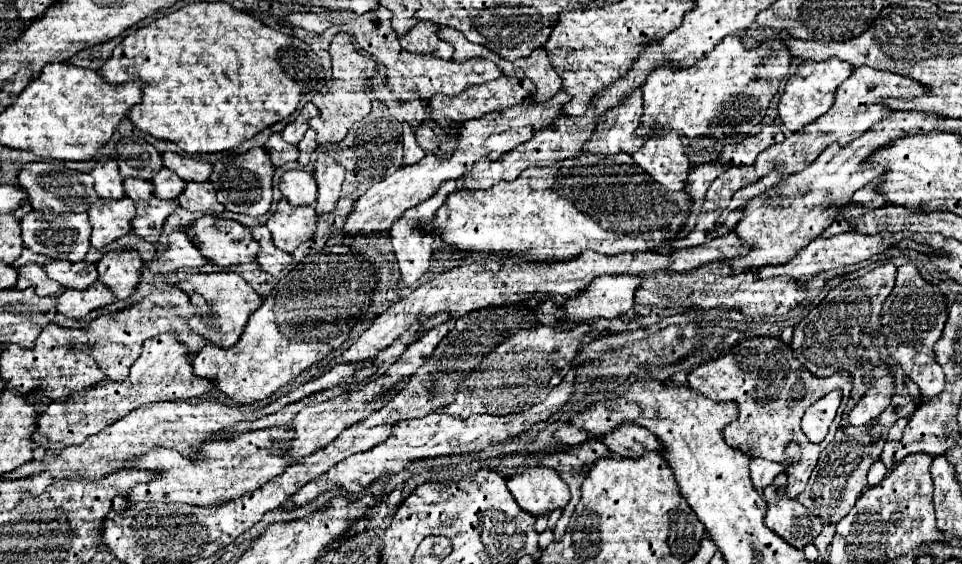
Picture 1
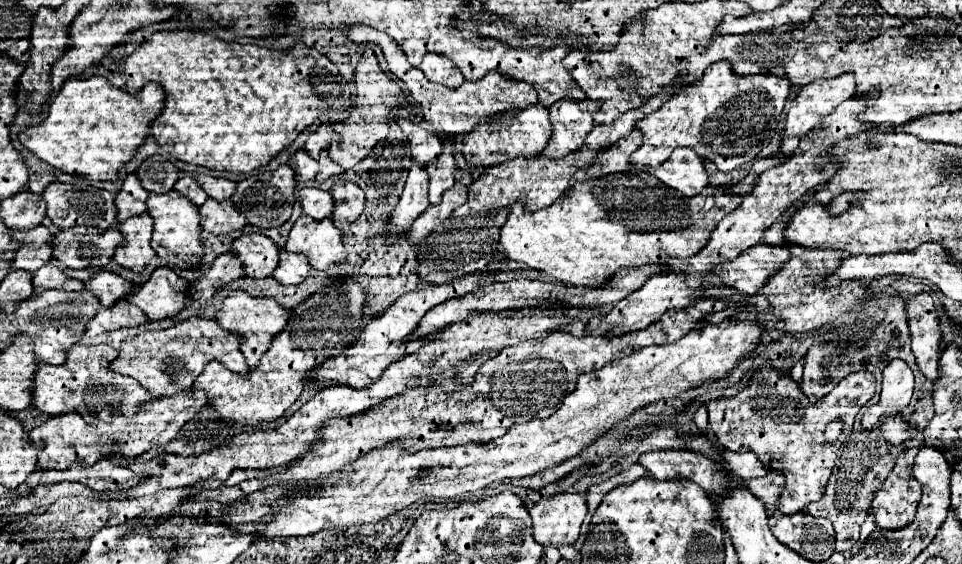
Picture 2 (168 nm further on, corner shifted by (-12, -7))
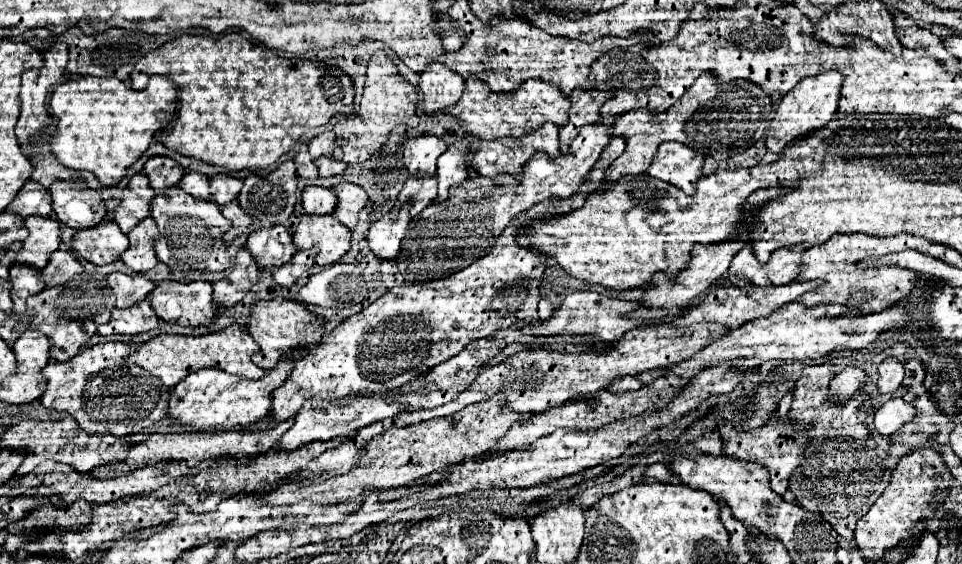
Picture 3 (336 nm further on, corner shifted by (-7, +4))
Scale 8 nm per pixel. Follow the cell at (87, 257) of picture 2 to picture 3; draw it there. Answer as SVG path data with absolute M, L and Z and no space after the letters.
M103 221L91 229L77 231L71 237L71 251L79 253L85 261L95 265L107 265L121 257L129 247L129 239L119 231L115 221Z

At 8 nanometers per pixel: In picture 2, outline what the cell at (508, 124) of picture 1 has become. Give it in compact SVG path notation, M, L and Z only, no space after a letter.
M558 100L548 108L552 122L552 138L542 152L548 158L564 158L584 146L584 138L594 128L592 114L600 110L596 100Z

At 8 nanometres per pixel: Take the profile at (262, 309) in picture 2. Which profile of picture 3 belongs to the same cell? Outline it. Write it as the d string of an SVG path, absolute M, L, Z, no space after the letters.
M271 299L271 301L257 301L251 305L247 333L259 345L259 353L253 355L253 363L261 369L271 369L275 363L289 353L291 347L299 345L317 345L325 333L325 321L307 311L301 303L289 299Z

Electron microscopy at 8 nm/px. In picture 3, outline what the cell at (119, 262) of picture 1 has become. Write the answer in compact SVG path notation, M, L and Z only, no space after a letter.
M159 281L147 301L163 321L175 321L185 327L209 325L215 313L211 299L211 283L207 281Z

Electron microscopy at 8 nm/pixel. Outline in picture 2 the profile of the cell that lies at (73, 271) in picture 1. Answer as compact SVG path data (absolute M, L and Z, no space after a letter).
M106 270L96 274L92 280L88 280L86 288L90 292L94 292L96 298L100 300L100 304L106 308L112 308L118 300L124 300L128 294L134 292L134 284L130 284L122 276L118 276L114 272L106 272Z

